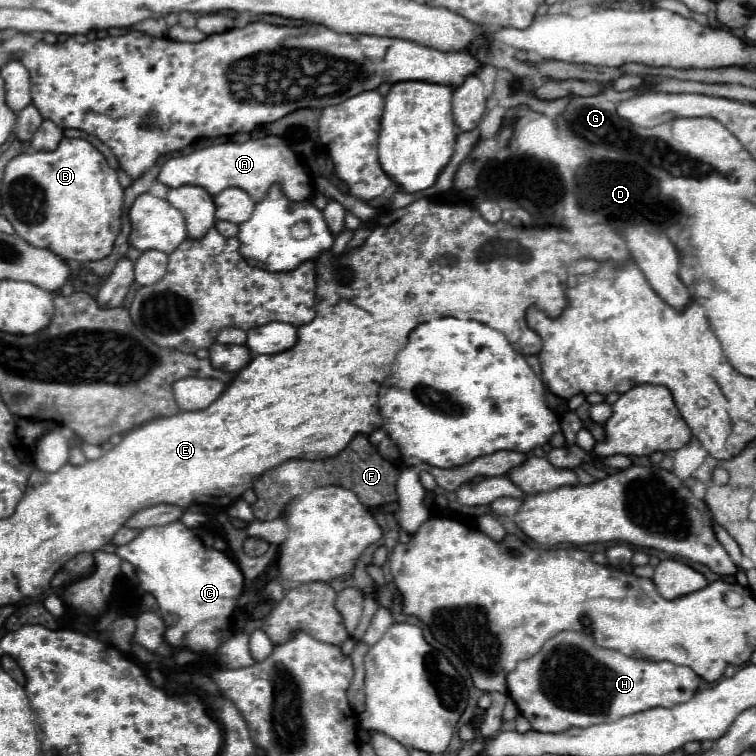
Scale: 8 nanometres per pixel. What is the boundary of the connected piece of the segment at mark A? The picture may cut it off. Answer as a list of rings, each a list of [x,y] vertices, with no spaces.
[[[268,135],[262,139],[250,139],[246,143],[218,143],[204,149],[196,149],[188,155],[170,157],[158,173],[158,181],[168,187],[180,185],[200,185],[210,195],[218,195],[222,189],[240,187],[244,189],[256,203],[266,197],[270,185],[282,185],[282,193],[290,197],[290,201],[308,201],[312,195],[310,177],[302,167],[296,153],[286,145],[286,141],[278,135]]]

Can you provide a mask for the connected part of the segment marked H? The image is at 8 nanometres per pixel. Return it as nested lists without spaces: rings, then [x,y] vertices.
[[[562,631],[548,639],[544,647],[530,659],[520,661],[518,667],[508,673],[508,693],[518,703],[520,713],[530,721],[536,731],[566,731],[570,727],[590,727],[596,723],[616,721],[624,715],[640,713],[652,707],[670,707],[690,701],[700,685],[700,677],[690,667],[680,667],[668,661],[646,661],[630,659],[618,651],[602,649],[586,633]]]

